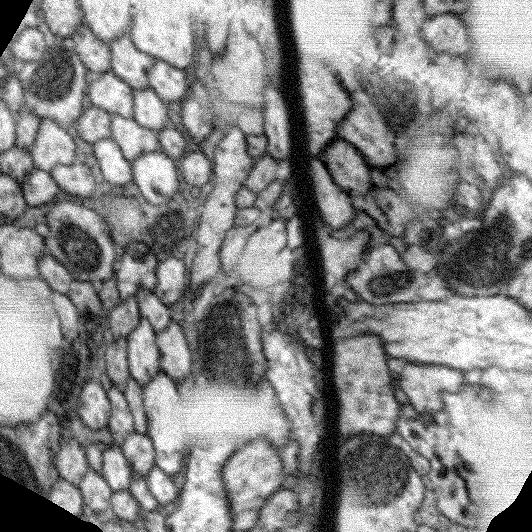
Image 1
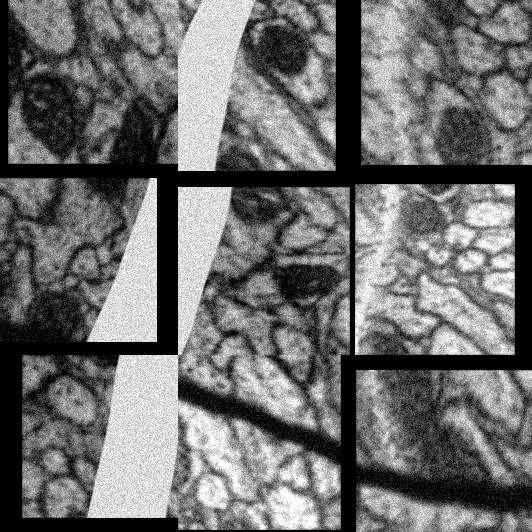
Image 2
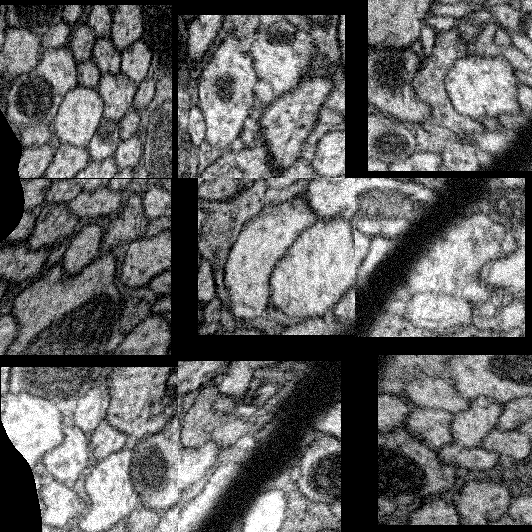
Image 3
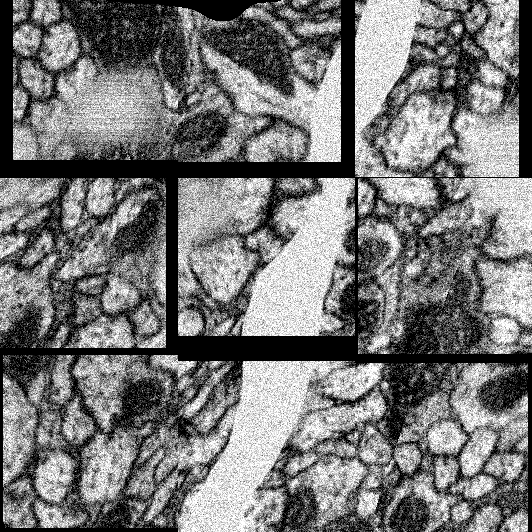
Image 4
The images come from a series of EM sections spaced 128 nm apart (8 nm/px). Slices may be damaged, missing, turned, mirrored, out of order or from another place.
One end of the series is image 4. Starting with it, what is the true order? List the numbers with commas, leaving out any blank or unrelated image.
4, 3, 2, 1

